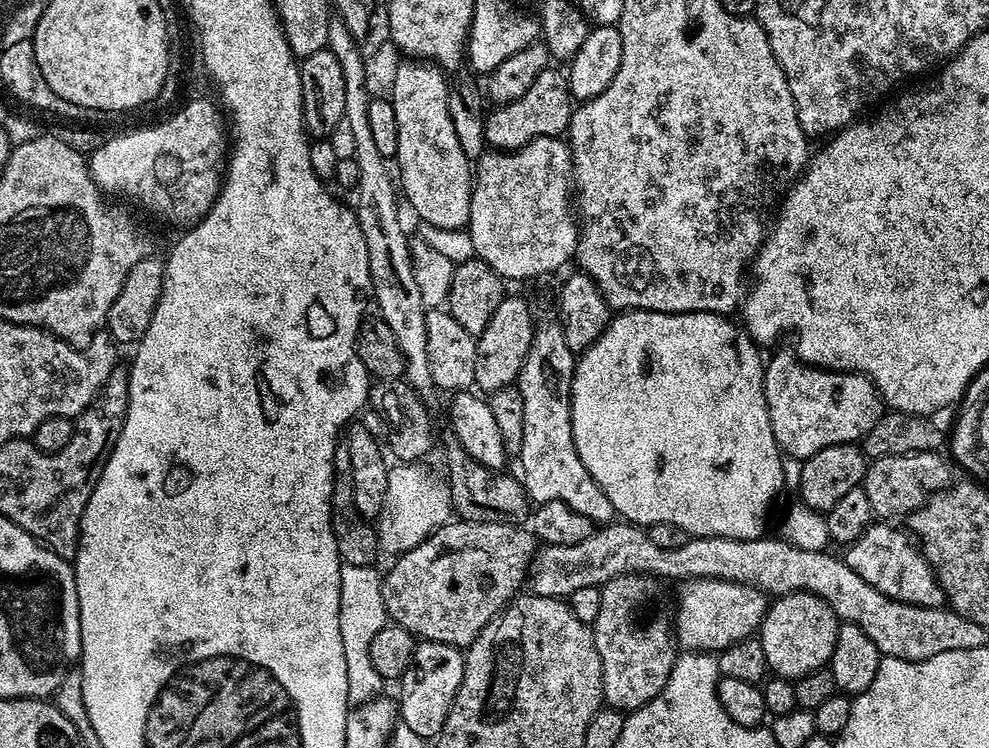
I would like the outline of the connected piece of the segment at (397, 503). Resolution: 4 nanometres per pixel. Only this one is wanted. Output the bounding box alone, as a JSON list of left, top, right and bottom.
[378,463,453,553]

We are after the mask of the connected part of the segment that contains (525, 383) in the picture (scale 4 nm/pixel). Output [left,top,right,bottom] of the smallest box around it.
[518,319,617,526]

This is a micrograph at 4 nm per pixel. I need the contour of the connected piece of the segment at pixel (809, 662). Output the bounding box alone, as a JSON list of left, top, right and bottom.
[758,592,841,682]

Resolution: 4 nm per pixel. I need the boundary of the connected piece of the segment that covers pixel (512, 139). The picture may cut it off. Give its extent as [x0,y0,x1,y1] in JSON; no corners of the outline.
[483,67,574,152]

